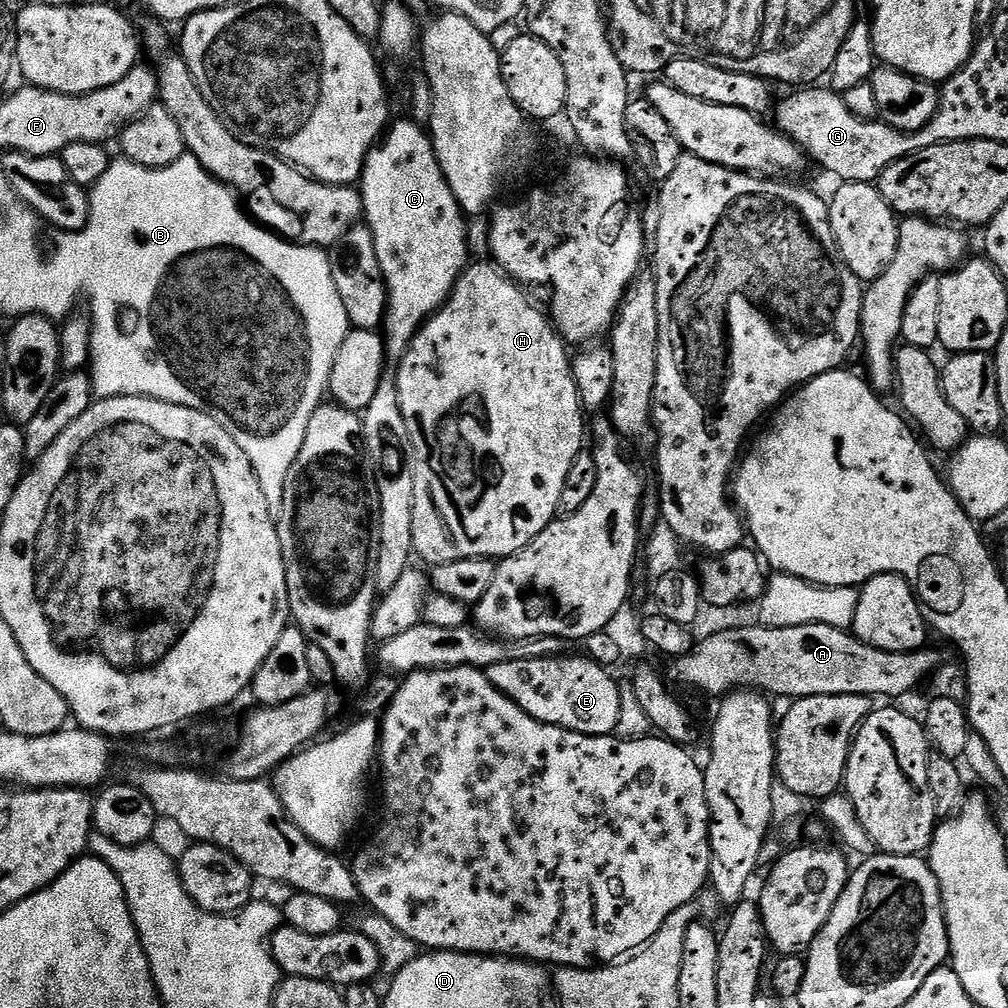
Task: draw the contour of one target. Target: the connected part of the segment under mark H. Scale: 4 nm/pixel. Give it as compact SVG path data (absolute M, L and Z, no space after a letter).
M472 262L465 268L460 281L453 286L452 295L444 307L430 316L420 327L408 349L399 357L400 369L394 373L398 402L402 406L402 418L406 418L406 430L410 430L412 443L412 473L414 474L414 522L412 523L412 547L417 557L428 560L429 565L455 560L469 560L486 556L503 558L512 556L528 545L546 526L557 519L562 498L562 486L574 458L585 447L586 413L578 398L578 386L572 373L572 356L569 345L556 331L551 319L544 316L528 301L528 296L517 281L513 280L495 262Z

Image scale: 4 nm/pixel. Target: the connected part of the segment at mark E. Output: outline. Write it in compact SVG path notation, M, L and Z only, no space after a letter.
M587 655L534 657L532 660L511 660L498 662L486 669L489 682L504 696L509 696L530 718L543 724L553 724L570 732L581 732L587 736L611 736L618 726L618 714L622 710L620 684L612 677L613 673L602 665L588 659Z

